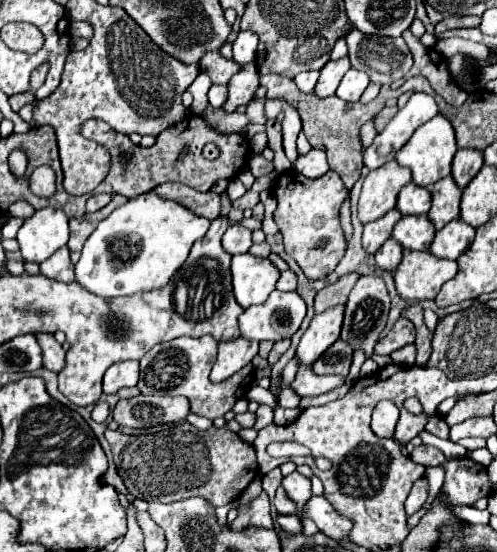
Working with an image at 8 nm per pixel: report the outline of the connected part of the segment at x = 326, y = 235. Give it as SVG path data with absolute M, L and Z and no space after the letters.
M284 172L274 184L274 194L278 196L278 208L274 212L274 222L278 224L286 252L300 264L310 280L326 278L342 260L346 252L346 238L340 226L340 206L348 196L340 176L328 172L320 180L308 180L298 172Z

